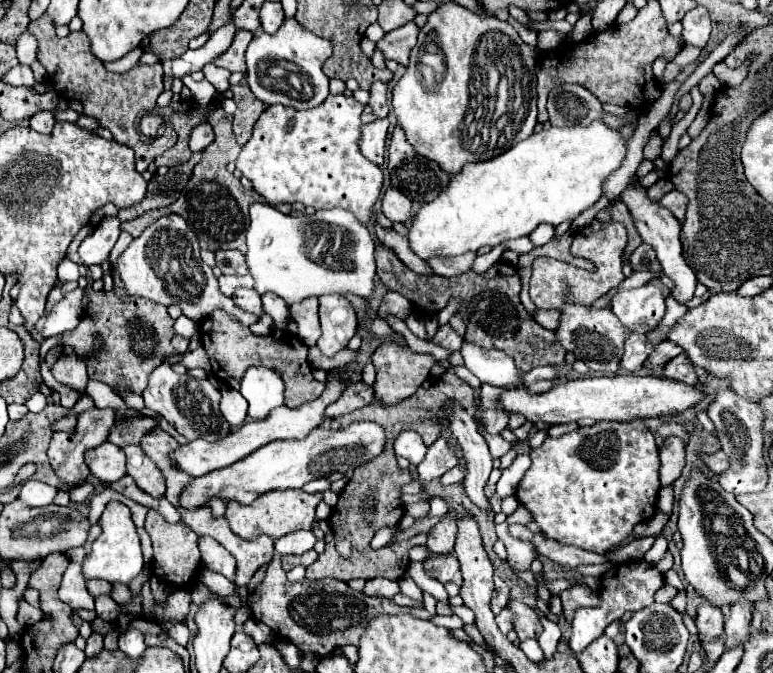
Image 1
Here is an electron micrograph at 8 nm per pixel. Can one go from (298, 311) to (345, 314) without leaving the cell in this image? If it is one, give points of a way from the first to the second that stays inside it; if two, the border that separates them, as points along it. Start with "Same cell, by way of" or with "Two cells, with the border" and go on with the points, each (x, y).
Two cells, with the border (316, 345), (317, 341), (319, 340), (319, 337), (321, 337), (322, 335), (320, 319), (318, 316), (318, 298)

